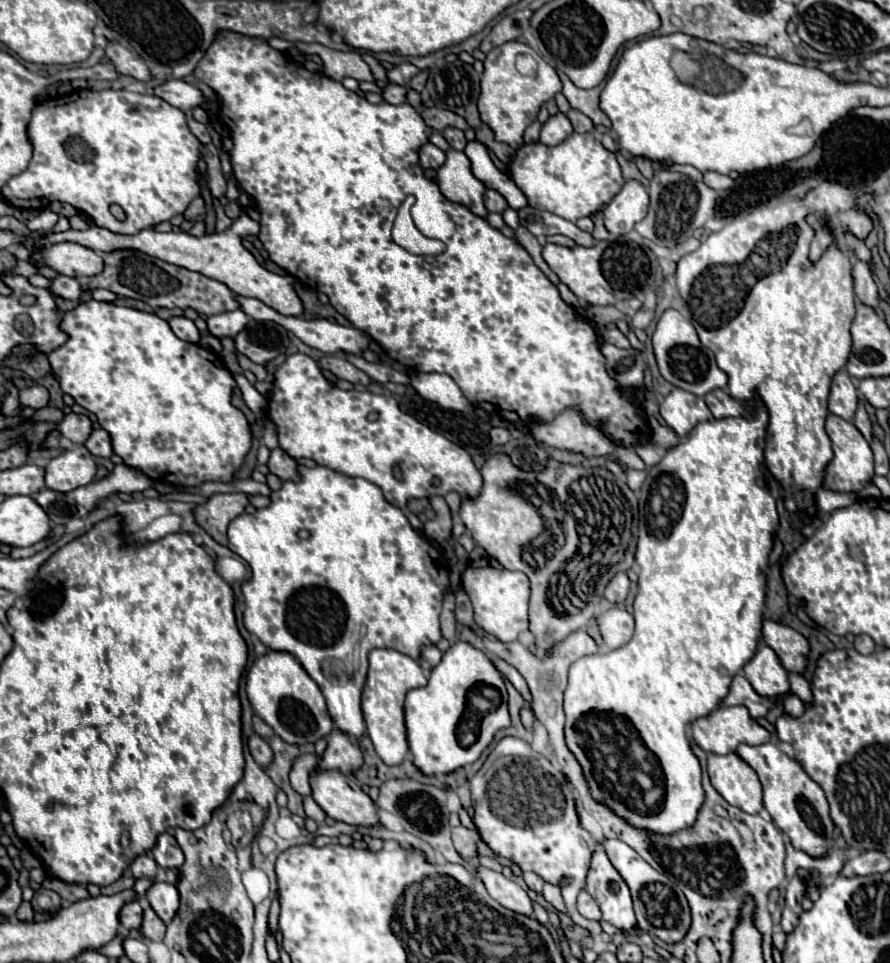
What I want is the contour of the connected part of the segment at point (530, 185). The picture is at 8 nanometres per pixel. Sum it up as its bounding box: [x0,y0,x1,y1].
[509,133,623,223]

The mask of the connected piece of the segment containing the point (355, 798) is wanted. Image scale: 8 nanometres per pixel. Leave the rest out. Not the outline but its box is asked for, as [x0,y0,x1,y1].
[311,771,379,827]

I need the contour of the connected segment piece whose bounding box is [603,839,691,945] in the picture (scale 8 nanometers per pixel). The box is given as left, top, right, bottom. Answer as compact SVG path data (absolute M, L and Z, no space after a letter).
M605 839L605 851L609 855L609 861L613 867L621 873L625 883L631 889L633 905L635 905L635 915L639 929L649 931L653 937L665 941L665 943L679 943L685 939L689 927L691 927L691 909L689 903L681 891L681 887L671 881L667 875L655 871L647 861L643 861L629 845L617 839Z

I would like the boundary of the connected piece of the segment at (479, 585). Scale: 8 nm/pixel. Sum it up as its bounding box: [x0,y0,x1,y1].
[463,559,529,643]

